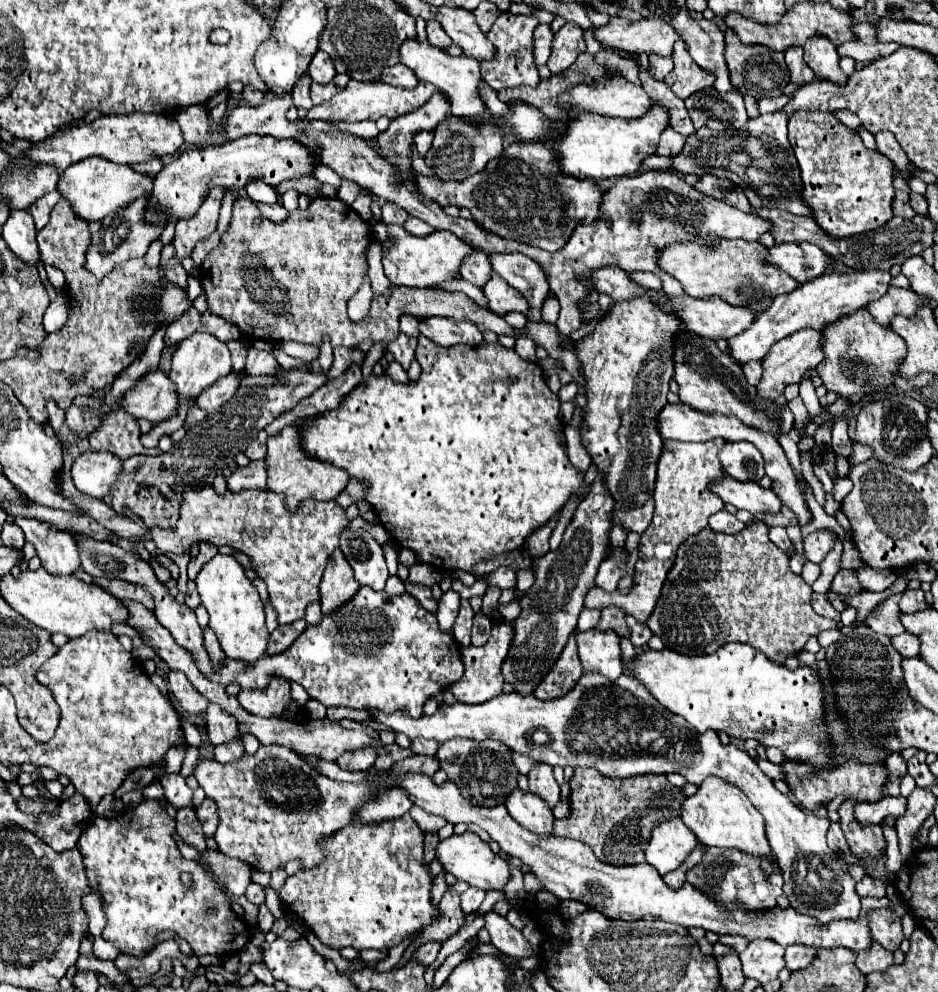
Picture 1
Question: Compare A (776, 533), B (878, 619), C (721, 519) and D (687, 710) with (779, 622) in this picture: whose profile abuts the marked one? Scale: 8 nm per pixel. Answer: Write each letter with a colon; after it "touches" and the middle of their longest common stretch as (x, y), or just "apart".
A: touches (774, 543)
B: apart
C: touches (727, 533)
D: touches (724, 645)

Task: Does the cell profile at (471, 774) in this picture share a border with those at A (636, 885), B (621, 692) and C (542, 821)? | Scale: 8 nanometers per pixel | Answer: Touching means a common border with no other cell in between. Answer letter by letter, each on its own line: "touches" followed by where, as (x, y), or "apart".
A: touches (470, 801)
B: touches (480, 740)
C: touches (509, 794)

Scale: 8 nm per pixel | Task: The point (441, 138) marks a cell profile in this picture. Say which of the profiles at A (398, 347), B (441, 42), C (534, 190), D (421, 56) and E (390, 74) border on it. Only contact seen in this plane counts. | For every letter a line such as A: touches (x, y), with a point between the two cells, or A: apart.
A: apart
B: apart
C: touches (470, 175)
D: touches (461, 115)
E: apart

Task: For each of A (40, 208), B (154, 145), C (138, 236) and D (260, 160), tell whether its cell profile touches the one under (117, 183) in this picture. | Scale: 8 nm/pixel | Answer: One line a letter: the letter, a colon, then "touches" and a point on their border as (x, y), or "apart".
A: touches (60, 193)
B: touches (94, 156)
C: touches (125, 205)
D: touches (152, 188)

